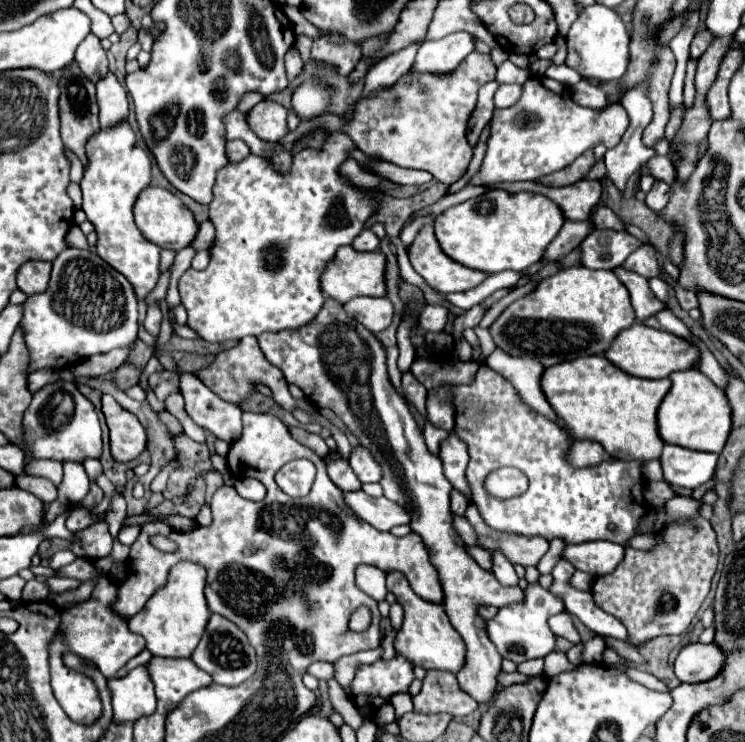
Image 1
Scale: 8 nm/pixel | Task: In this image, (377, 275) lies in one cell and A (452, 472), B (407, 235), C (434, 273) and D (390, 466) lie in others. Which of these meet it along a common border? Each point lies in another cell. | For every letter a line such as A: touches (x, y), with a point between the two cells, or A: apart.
A: apart
B: apart
C: apart
D: touches (334, 299)

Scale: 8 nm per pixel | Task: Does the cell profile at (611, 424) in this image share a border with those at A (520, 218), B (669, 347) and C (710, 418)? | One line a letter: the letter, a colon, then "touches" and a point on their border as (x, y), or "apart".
A: apart
B: touches (630, 373)
C: touches (658, 409)

